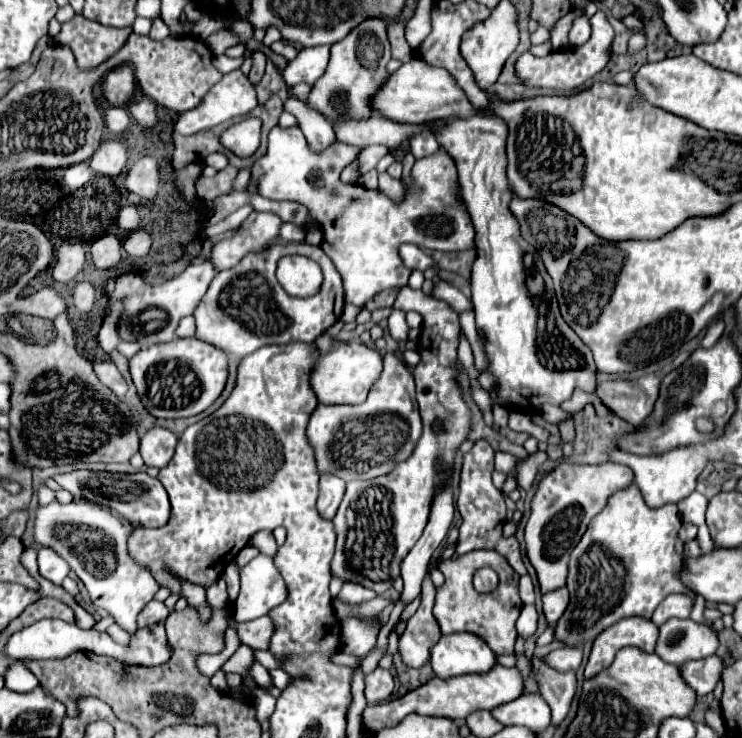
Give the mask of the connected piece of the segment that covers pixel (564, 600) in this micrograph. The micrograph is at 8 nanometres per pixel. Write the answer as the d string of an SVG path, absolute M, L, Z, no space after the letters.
M560 588L554 592L548 592L542 596L542 604L544 604L544 616L548 620L548 624L556 624L558 618L564 614L566 606L568 606L568 590Z

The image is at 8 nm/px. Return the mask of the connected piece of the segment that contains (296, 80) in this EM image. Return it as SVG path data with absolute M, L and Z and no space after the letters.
M312 46L312 48L302 48L294 60L286 64L282 70L282 78L288 86L306 82L314 84L326 70L330 58L330 46Z

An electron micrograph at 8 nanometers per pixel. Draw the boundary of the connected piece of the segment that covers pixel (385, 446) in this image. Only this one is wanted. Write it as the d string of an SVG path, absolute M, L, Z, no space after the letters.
M394 354L384 356L384 372L380 380L374 384L374 388L368 394L368 400L360 406L326 406L320 404L308 422L308 440L316 450L316 462L318 470L332 472L350 480L372 480L378 476L384 476L396 468L398 462L404 462L408 456L412 456L412 450L416 448L416 442L422 434L422 418L416 401L415 381L411 370L402 364Z

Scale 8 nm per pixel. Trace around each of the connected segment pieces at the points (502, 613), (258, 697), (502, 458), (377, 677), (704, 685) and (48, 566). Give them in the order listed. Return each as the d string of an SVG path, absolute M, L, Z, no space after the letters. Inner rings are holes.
M474 550L464 556L458 556L454 560L442 560L438 564L438 570L446 576L446 582L442 588L438 588L436 604L434 604L434 616L440 624L442 634L454 634L454 632L470 632L480 636L488 646L498 654L512 654L514 642L516 642L516 618L520 614L522 602L518 598L518 580L520 576L512 570L512 566L506 562L504 556L500 556L496 550ZM490 566L498 576L500 582L496 590L488 594L480 594L472 586L472 576L478 568Z
M254 690L254 694L252 694L252 706L256 708L258 722L264 722L264 720L268 720L272 716L272 712L276 708L276 698L270 696L264 690Z
M496 452L496 470L498 472L512 472L512 468L516 466L516 458L512 454L506 454L506 452Z
M376 668L368 678L366 678L366 700L368 704L378 704L390 698L394 690L394 680L388 670Z
M714 654L714 656L702 658L702 660L686 662L680 668L680 672L682 672L682 678L686 680L686 684L692 686L698 696L704 696L704 694L714 692L716 684L722 680L724 668L726 668L724 660Z
M40 548L38 550L38 572L42 578L50 580L52 584L62 584L62 580L70 572L70 566L54 550Z

